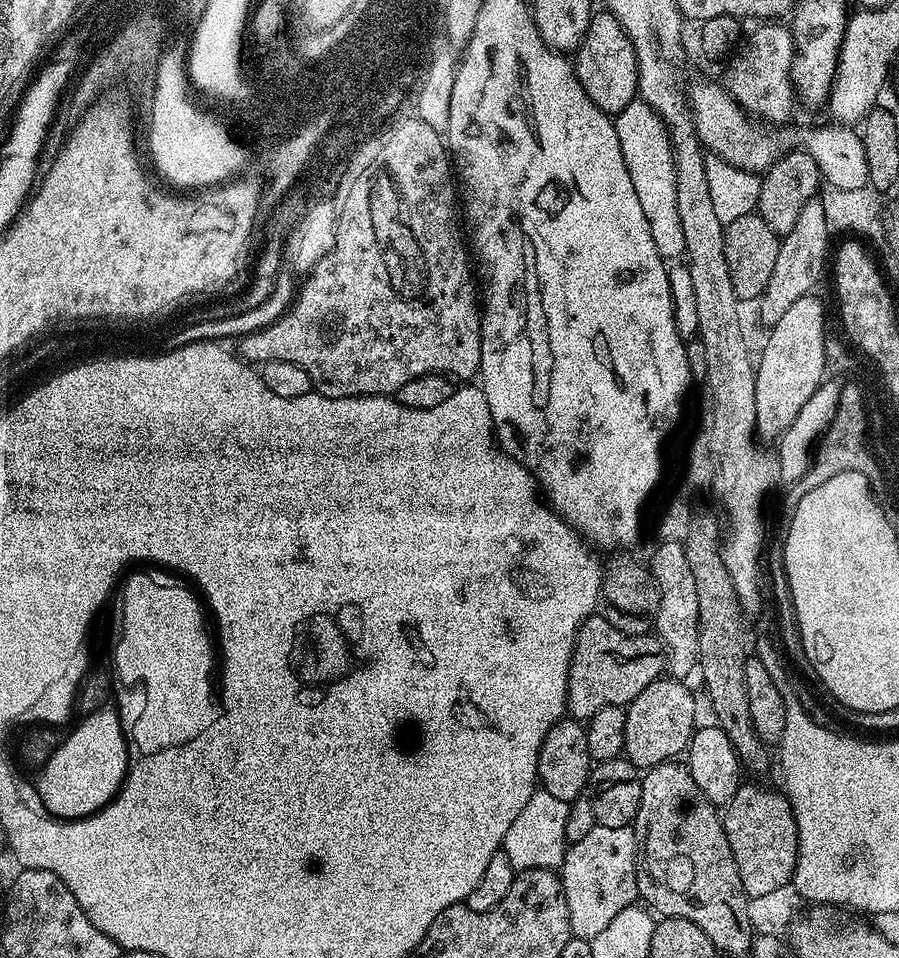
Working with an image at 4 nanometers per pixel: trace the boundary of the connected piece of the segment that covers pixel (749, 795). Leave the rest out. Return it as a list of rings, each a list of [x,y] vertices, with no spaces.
[[[741,783],[740,789],[730,798],[722,812],[726,842],[730,842],[730,854],[738,866],[738,878],[742,878],[744,893],[748,897],[773,893],[779,887],[792,883],[796,872],[796,855],[798,854],[798,830],[792,806],[783,791],[775,792],[772,788],[763,788],[760,784]]]

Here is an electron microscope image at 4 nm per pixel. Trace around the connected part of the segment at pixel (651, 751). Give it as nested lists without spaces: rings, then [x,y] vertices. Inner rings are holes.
[[[661,678],[650,682],[638,698],[634,698],[624,708],[626,714],[626,734],[623,755],[641,770],[647,770],[675,761],[676,756],[687,749],[692,741],[692,733],[698,727],[696,721],[696,696],[680,678]]]

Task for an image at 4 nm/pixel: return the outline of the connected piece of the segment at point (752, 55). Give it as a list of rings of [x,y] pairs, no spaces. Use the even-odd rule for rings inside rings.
[[[761,23],[760,29],[749,40],[747,37],[739,51],[731,57],[733,60],[729,62],[722,79],[723,87],[727,88],[745,112],[761,121],[768,120],[764,122],[772,126],[787,121],[784,119],[791,114],[794,101],[792,59],[796,57],[796,44],[792,41],[791,31],[780,24],[783,23]]]

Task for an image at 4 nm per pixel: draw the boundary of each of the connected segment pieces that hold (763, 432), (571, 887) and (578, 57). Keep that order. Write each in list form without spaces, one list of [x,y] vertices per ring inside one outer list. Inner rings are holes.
[[[809,294],[798,298],[782,318],[778,318],[776,324],[771,325],[768,341],[764,344],[760,356],[758,352],[758,363],[756,369],[756,385],[754,386],[754,414],[756,415],[755,435],[761,441],[779,441],[780,437],[797,418],[802,406],[810,399],[810,394],[814,392],[825,380],[826,367],[824,364],[824,340],[826,330],[824,330],[824,304],[816,297],[816,294]]]
[[[599,824],[580,841],[568,846],[560,867],[560,877],[573,936],[592,940],[610,925],[616,915],[637,901],[636,862],[636,831],[631,825],[606,827]]]
[[[607,10],[593,11],[590,26],[586,26],[584,41],[574,53],[574,67],[578,82],[582,82],[582,90],[598,106],[598,110],[609,114],[617,114],[626,110],[632,100],[637,99],[638,58],[634,54],[634,46],[618,22],[614,14]]]

